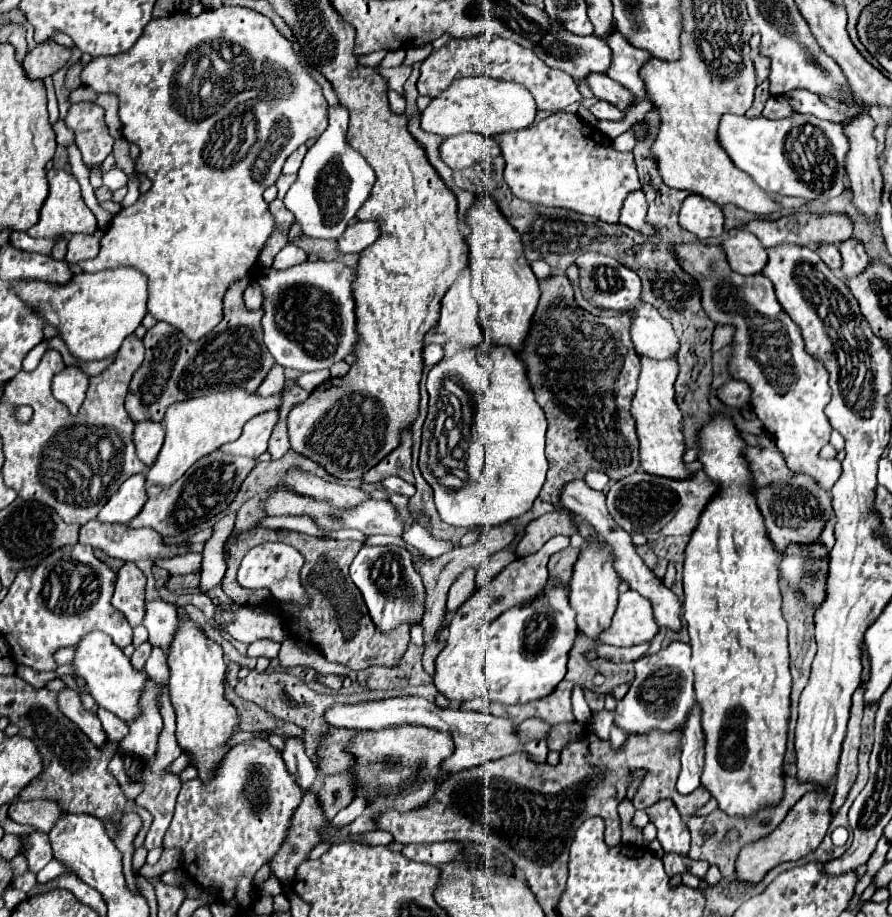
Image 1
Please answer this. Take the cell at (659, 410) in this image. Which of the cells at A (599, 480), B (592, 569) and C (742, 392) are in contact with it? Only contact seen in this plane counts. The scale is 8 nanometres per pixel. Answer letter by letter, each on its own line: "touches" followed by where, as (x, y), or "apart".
A: apart
B: apart
C: apart

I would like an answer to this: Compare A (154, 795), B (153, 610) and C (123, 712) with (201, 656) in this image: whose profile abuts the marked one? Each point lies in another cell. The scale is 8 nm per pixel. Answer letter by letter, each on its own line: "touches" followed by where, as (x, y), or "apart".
A: touches (175, 719)
B: touches (174, 633)
C: apart

